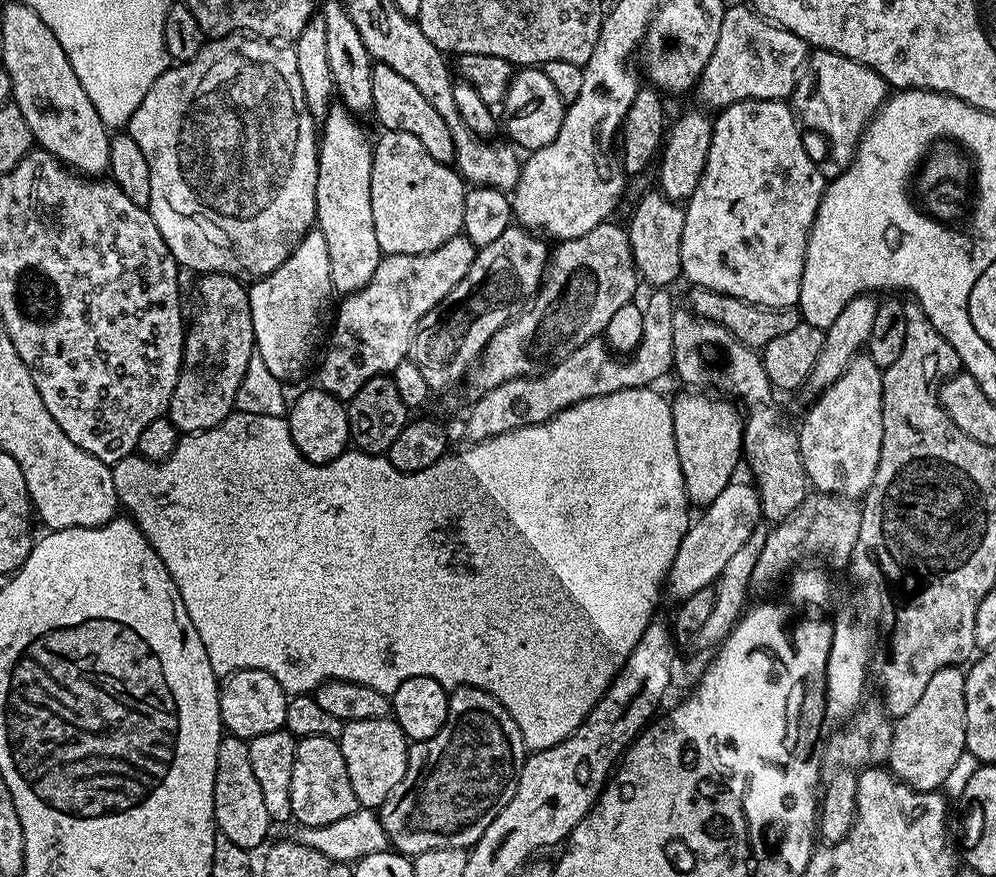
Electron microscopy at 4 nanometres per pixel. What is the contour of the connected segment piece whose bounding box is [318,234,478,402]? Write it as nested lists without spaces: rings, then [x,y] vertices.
[[[461,234],[438,246],[438,250],[430,250],[426,254],[385,255],[378,270],[374,270],[374,278],[370,278],[370,282],[366,282],[362,290],[349,292],[341,299],[344,301],[336,312],[332,337],[328,340],[324,361],[320,364],[319,387],[331,396],[347,402],[354,398],[354,394],[358,394],[358,390],[362,390],[367,380],[389,375],[401,362],[409,359],[418,322],[422,322],[422,318],[430,314],[430,310],[434,310],[434,306],[438,306],[438,302],[442,302],[442,298],[446,298],[446,294],[450,294],[450,290],[454,290],[454,286],[458,286],[462,278],[466,278],[470,266],[474,266],[477,251],[470,238]]]

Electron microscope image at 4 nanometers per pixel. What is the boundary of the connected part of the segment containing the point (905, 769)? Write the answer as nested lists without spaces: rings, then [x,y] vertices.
[[[963,667],[943,668],[930,678],[922,698],[918,698],[917,704],[902,714],[893,723],[892,741],[890,742],[890,754],[886,761],[886,767],[893,776],[902,784],[909,784],[916,792],[935,792],[943,789],[946,777],[950,770],[958,763],[958,758],[966,751],[966,672]]]

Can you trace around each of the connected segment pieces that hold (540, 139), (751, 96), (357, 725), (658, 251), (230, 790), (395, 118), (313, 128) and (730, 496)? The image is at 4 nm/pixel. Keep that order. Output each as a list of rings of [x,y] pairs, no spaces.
[[[524,66],[513,75],[510,86],[506,90],[502,111],[508,115],[502,120],[503,131],[504,128],[508,131],[507,139],[517,149],[529,153],[542,150],[542,146],[550,146],[550,142],[558,138],[558,130],[562,130],[566,103],[544,73],[543,67]]]
[[[747,3],[725,7],[718,46],[696,81],[694,95],[708,110],[723,110],[743,100],[787,101],[809,55],[810,45],[798,34],[759,16]]]
[[[392,718],[350,720],[345,723],[338,743],[342,750],[342,758],[346,762],[346,774],[350,774],[350,786],[354,786],[354,798],[357,805],[361,808],[379,809],[380,805],[386,802],[386,798],[390,798],[394,786],[398,786],[398,782],[402,782],[402,774],[406,774],[410,747],[408,737]]]
[[[648,192],[636,204],[632,217],[626,221],[630,250],[634,254],[636,270],[641,281],[652,284],[653,289],[672,286],[681,275],[682,226],[684,208],[677,201],[666,198],[663,192]]]
[[[231,734],[220,737],[216,773],[214,774],[214,810],[212,818],[217,829],[234,844],[247,850],[255,850],[268,836],[270,821],[266,814],[266,801],[262,798],[262,786],[254,778],[250,767],[250,750],[247,740],[239,740]]]
[[[379,62],[373,63],[372,73],[374,74],[374,102],[372,112],[381,125],[381,129],[390,132],[401,132],[402,134],[414,134],[434,162],[452,166],[456,163],[456,151],[454,150],[454,138],[450,134],[450,126],[446,126],[446,118],[426,102],[425,96],[413,86],[407,78],[402,78],[398,70],[390,70],[390,66]]]
[[[233,34],[209,39],[198,50],[193,60],[185,60],[170,66],[146,90],[146,98],[130,118],[126,135],[134,138],[150,166],[150,202],[147,209],[154,218],[154,226],[162,234],[170,254],[181,269],[193,268],[196,274],[221,272],[227,276],[243,278],[248,282],[263,280],[302,242],[302,238],[313,231],[316,224],[316,187],[318,186],[318,122],[302,98],[302,82],[298,78],[298,62],[294,59],[294,47],[281,46],[268,38],[253,38],[248,34]]]
[[[733,482],[701,512],[704,513],[697,520],[695,517],[689,523],[688,533],[682,538],[668,571],[666,592],[676,602],[690,598],[690,594],[698,594],[698,590],[715,585],[726,562],[730,562],[731,556],[746,543],[746,538],[750,538],[750,534],[754,534],[761,523],[760,494],[751,483]]]

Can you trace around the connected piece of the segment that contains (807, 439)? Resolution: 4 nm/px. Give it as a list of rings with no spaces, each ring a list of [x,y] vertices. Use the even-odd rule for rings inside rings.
[[[866,354],[855,356],[842,378],[815,397],[798,427],[804,473],[811,487],[845,498],[860,498],[878,470],[882,450],[882,370]]]

